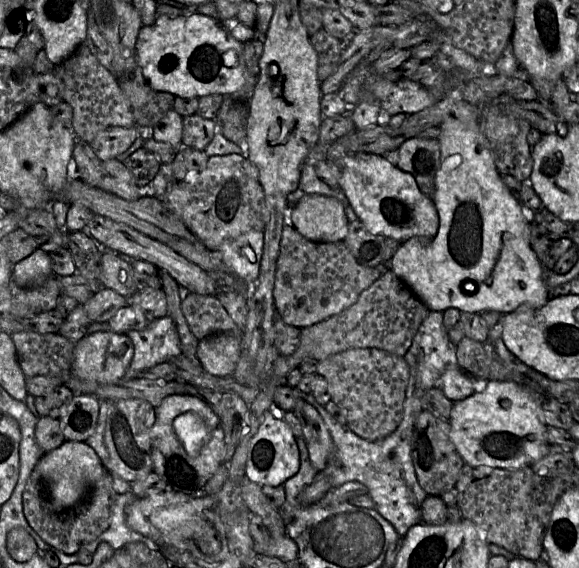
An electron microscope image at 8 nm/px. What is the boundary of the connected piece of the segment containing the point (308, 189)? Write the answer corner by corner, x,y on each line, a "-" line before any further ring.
304,162
301,168
301,177
297,189
287,196
287,214
305,195
318,194
330,196
342,202
348,200
339,188
332,188
316,174
314,167

